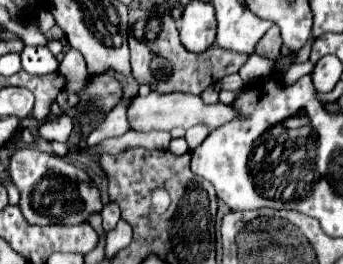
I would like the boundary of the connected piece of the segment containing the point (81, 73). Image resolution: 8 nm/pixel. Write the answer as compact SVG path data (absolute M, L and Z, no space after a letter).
M67 50L67 54L63 56L63 60L59 64L59 70L67 78L65 92L79 92L81 86L85 86L87 68L85 68L83 54L79 50Z

